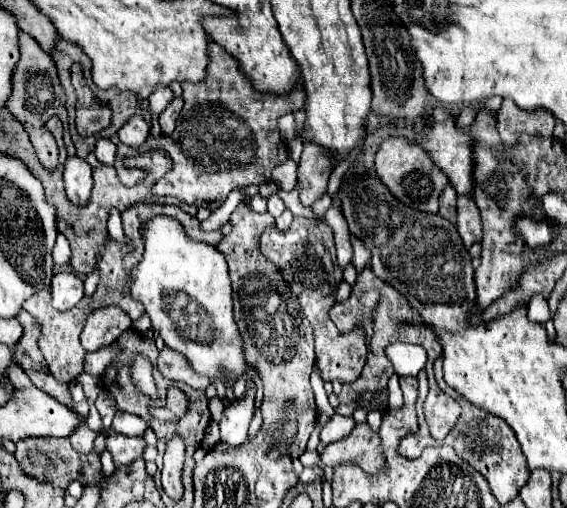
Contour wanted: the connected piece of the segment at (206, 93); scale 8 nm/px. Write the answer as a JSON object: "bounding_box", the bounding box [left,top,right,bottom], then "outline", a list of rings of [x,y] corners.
{"bounding_box":[153,43,305,207],"outline":[[[209,43],[207,55],[207,77],[201,83],[181,83],[185,105],[177,119],[177,127],[169,137],[159,141],[173,161],[173,169],[165,175],[173,187],[153,187],[153,193],[177,197],[189,205],[219,207],[221,201],[205,201],[205,193],[201,191],[211,191],[211,197],[219,197],[217,193],[223,191],[225,195],[221,197],[227,199],[235,189],[267,183],[271,171],[287,159],[287,145],[281,141],[277,119],[285,113],[303,109],[305,93],[297,87],[285,97],[261,95],[239,71],[237,61],[221,47]]]}

